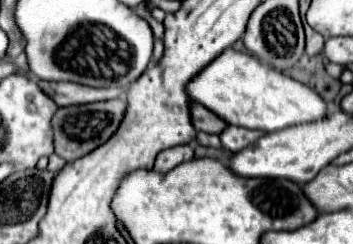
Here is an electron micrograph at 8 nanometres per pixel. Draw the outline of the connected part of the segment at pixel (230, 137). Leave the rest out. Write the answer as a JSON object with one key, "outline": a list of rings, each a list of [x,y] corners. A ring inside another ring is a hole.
{"outline":[[[228,125],[228,127],[220,133],[220,141],[222,141],[224,149],[228,149],[228,151],[232,151],[232,153],[238,153],[240,149],[246,149],[246,147],[250,147],[252,143],[256,143],[262,135],[264,135],[264,131],[252,131],[252,129]]]}

